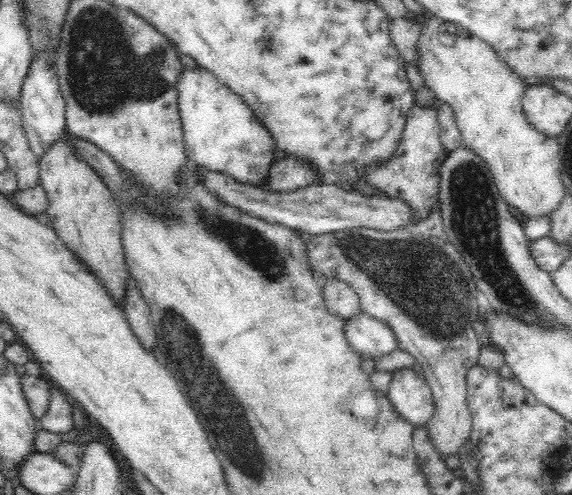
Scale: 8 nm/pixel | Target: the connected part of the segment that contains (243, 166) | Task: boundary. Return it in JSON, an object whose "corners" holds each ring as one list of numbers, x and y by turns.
{"corners":[[199,66,183,67,176,79,176,90,184,151,190,164,232,175,236,181,253,186,268,181,266,169,273,163,271,146,274,140,240,96]]}

